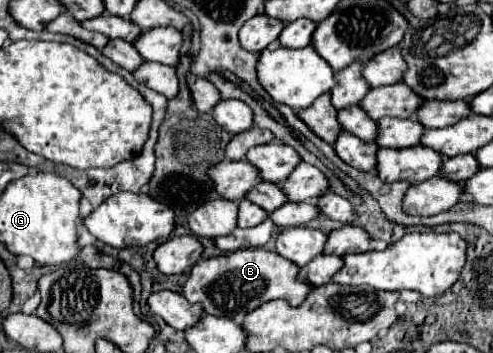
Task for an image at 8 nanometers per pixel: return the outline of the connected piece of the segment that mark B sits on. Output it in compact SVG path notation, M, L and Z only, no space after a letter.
M248 248L206 258L194 264L188 280L182 284L180 294L192 304L202 304L204 314L234 318L234 322L242 322L244 314L270 300L284 298L290 306L300 306L300 302L308 296L310 286L296 280L296 274L298 266L280 254L268 252L264 248Z

